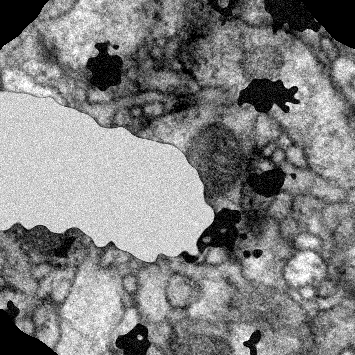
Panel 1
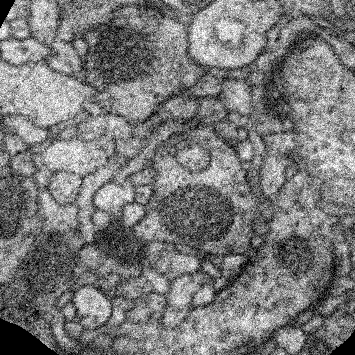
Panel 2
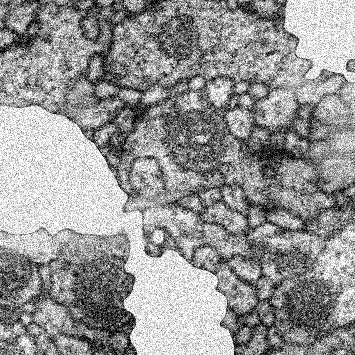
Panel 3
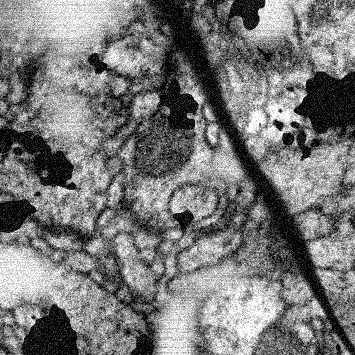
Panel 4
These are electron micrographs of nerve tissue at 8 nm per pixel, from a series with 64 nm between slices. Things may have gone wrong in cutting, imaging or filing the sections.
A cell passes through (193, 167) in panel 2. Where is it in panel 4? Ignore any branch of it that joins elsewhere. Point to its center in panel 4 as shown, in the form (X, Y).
(191, 205)

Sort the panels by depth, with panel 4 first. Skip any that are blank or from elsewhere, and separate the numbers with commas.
4, 3, 1, 2

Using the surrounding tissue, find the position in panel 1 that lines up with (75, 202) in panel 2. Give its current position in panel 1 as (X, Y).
(198, 281)

